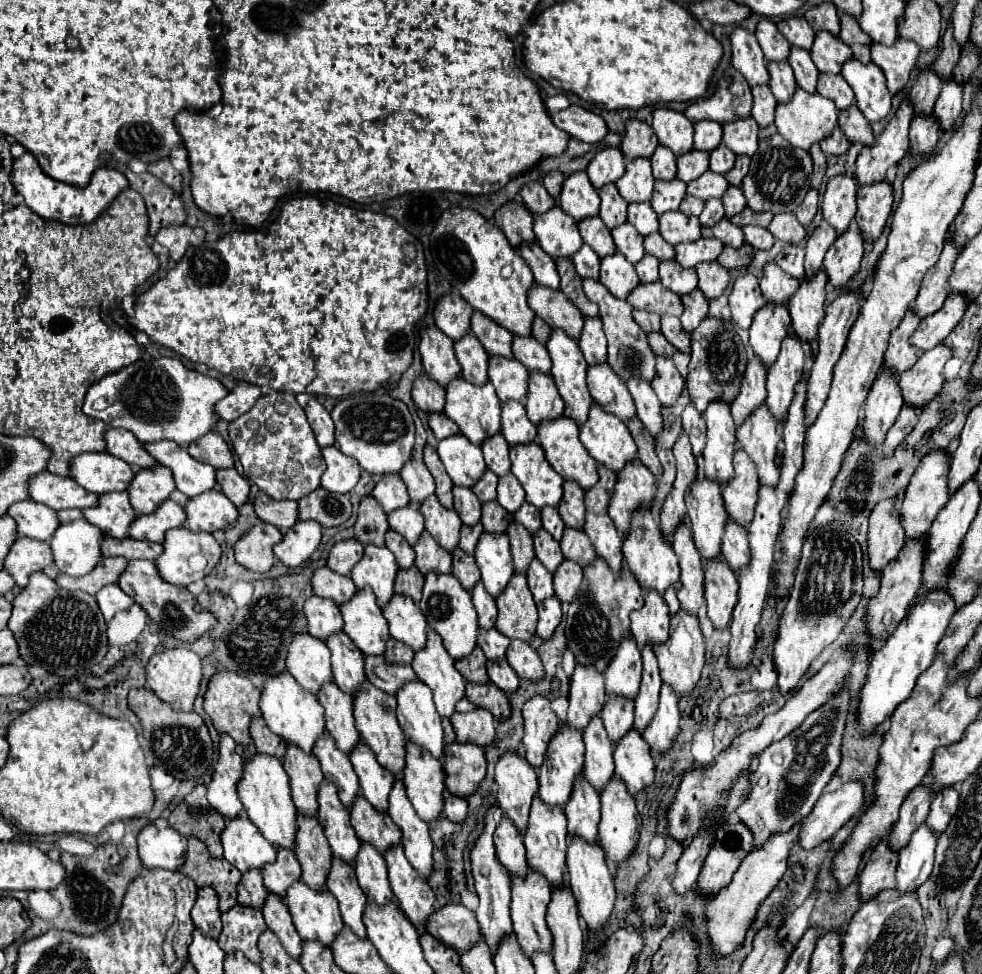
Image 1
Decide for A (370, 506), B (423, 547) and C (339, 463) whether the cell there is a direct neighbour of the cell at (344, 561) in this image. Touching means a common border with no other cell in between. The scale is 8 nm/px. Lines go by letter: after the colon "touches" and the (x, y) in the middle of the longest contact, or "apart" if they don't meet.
A: touches (359, 541)
B: apart
C: apart

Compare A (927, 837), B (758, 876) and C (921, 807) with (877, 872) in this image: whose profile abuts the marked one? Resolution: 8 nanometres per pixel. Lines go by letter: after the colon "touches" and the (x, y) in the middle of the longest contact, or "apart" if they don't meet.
A: touches (896, 870)
B: apart
C: touches (891, 847)

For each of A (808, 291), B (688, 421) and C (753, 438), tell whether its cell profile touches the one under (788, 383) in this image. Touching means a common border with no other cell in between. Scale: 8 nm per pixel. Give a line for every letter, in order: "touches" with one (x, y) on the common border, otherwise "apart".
A: touches (796, 337)
B: apart
C: touches (772, 414)

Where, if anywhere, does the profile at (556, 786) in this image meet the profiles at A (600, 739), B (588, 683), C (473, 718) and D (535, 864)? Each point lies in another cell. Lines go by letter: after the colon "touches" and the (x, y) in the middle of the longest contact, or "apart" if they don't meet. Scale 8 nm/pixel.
A: touches (584, 754)
B: touches (573, 728)
C: apart
D: touches (547, 804)

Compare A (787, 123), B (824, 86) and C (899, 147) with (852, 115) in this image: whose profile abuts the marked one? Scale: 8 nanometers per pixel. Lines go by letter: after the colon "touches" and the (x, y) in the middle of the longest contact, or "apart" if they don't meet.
A: touches (837, 118)
B: touches (847, 108)
C: touches (871, 145)

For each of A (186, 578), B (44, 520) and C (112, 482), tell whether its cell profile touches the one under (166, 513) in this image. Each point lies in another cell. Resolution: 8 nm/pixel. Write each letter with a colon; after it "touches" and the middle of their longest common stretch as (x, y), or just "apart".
A: touches (172, 528)
B: apart
C: apart

